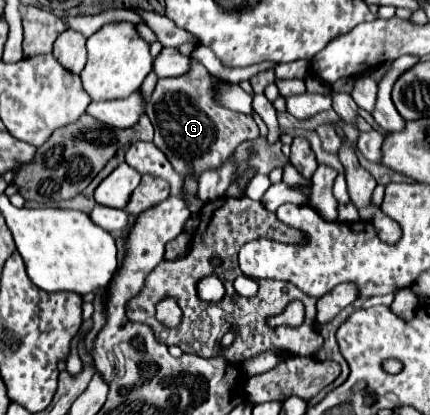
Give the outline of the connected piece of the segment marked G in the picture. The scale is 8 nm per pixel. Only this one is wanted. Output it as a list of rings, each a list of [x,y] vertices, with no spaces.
[[[191,59],[189,73],[159,79],[151,99],[145,103],[145,113],[155,127],[153,143],[165,153],[181,177],[193,177],[199,181],[201,173],[219,169],[241,141],[253,141],[259,137],[259,127],[251,115],[229,111],[213,99],[215,87],[217,79],[209,75],[197,59]]]

